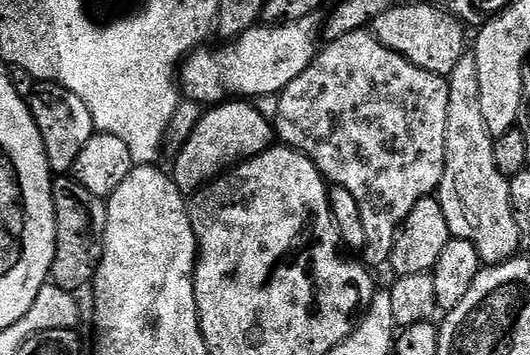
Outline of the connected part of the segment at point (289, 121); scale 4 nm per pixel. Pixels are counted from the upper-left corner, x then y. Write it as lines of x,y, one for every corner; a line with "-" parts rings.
365,30
346,34
337,40
327,41
317,51
311,66
302,70
302,74
298,74
298,78
294,78
294,82
290,82
290,86
286,86
286,90
281,92
279,97
280,105
274,121
274,132
279,143
310,158
310,162
318,166
318,170
324,175
329,185
337,184
350,190
350,194
358,201
358,214
362,214
362,227
366,229
366,246
362,253
363,263
372,270
377,270
376,268
382,267
383,264
385,267
391,261
396,234
404,225
404,220
410,214
410,210
414,210
418,202
429,199
439,189
442,182
446,162
446,117
450,115
450,86
447,79
438,74
430,74
430,70
422,70
414,66
409,60
402,58
402,54
382,46
370,30

